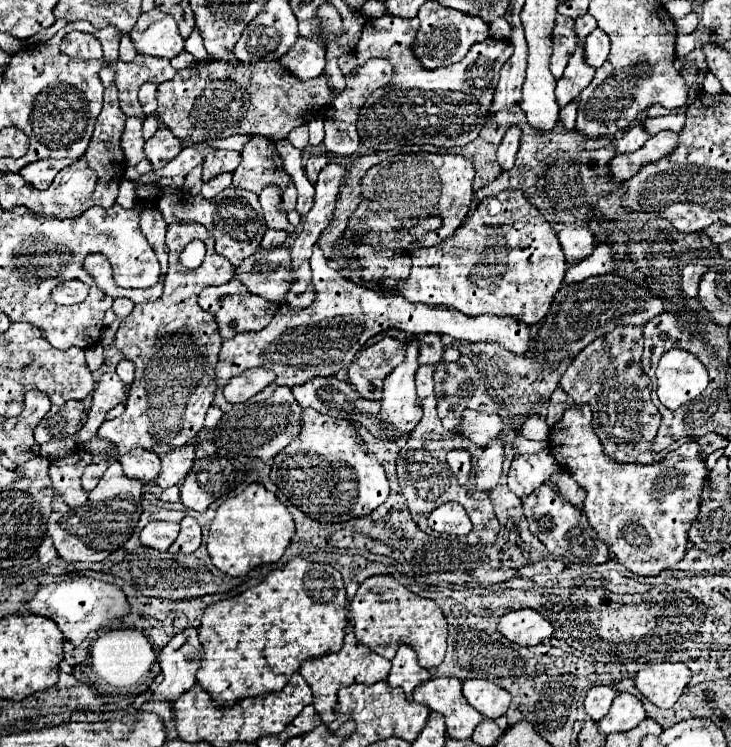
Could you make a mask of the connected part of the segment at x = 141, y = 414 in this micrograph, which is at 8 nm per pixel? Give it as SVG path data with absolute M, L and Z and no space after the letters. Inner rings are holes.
M171 224L167 228L169 272L165 276L163 296L157 302L137 304L121 322L115 346L125 358L135 362L135 382L131 386L125 412L119 418L105 420L97 432L101 440L115 444L115 450L99 452L81 476L81 486L93 490L101 476L119 454L135 448L151 450L159 456L185 446L203 426L205 412L215 394L215 364L223 338L215 332L215 318L197 304L197 296L207 286L227 284L235 276L235 266L213 252L213 238L199 224ZM199 238L207 246L207 258L197 270L189 270L179 262L183 248Z

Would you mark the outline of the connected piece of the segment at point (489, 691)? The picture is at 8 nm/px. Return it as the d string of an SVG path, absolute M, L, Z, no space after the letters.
M479 678L463 682L463 696L479 714L491 720L505 716L511 704L511 694L507 690L499 688L495 682L487 682Z

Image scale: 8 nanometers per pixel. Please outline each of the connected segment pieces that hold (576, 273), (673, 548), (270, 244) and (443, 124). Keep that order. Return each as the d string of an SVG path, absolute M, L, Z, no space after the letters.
M599 244L595 248L595 252L591 254L591 258L571 266L565 274L565 284L575 284L575 282L583 282L585 278L591 276L599 276L599 274L609 274L613 270L613 266L617 264L617 260L613 258L613 254L609 254L609 246Z
M573 404L551 428L549 452L587 490L583 512L617 562L639 576L655 576L683 560L687 532L699 514L699 492L707 478L697 442L681 444L655 466L617 464L601 450L591 428L591 410Z
M269 230L269 232L263 236L261 246L263 246L265 250L273 250L275 246L283 244L285 240L287 240L287 234L285 234L285 232L275 232L275 230Z
M385 14L383 18L369 20L363 28L361 40L359 40L357 50L355 50L357 62L365 64L371 58L385 58L393 66L391 82L383 88L377 88L369 96L367 104L361 108L361 114L359 114L357 132L361 136L361 142L371 150L381 150L381 148L399 150L401 146L407 146L407 144L427 144L435 136L453 138L461 132L469 132L471 128L481 128L489 116L489 106L491 106L493 92L495 92L495 86L499 80L499 70L513 54L513 47L509 42L487 38L485 42L471 46L471 52L461 62L451 64L447 68L425 70L419 64L419 60L411 56L411 52L413 52L411 48L413 48L413 40L415 40L417 30L419 30L417 18L405 20L405 18L399 18L393 14Z

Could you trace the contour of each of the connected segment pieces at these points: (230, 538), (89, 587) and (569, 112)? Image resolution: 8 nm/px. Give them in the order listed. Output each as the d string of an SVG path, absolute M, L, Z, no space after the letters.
M261 484L247 486L241 494L225 500L211 522L207 552L211 562L229 576L245 576L259 564L279 562L285 548L295 534L295 524L289 510L279 502L279 498L267 492Z
M73 576L65 582L53 582L39 588L37 594L25 604L25 612L53 620L63 636L73 646L79 646L89 636L89 632L111 626L115 620L127 616L127 598L115 584L107 584L87 576Z
M577 100L571 102L571 104L567 104L567 108L561 110L561 116L559 118L563 120L565 130L573 130L575 128L575 114L577 114Z

